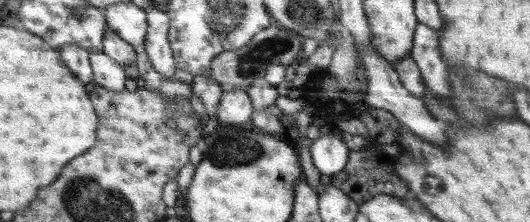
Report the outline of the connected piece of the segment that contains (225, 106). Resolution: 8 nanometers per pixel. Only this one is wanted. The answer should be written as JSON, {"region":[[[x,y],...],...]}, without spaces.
{"region":[[[232,89],[222,92],[217,111],[220,124],[249,126],[252,112],[252,100],[247,90]]]}

